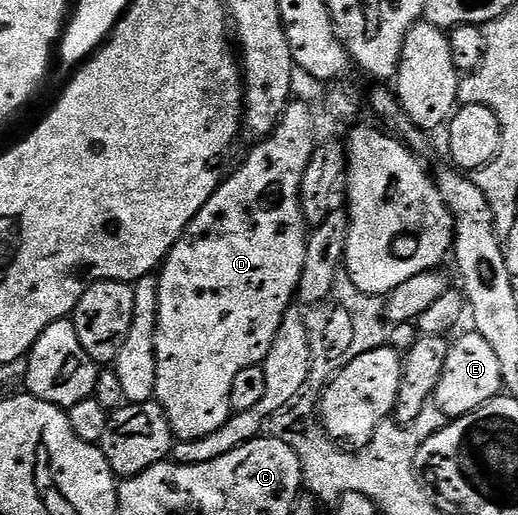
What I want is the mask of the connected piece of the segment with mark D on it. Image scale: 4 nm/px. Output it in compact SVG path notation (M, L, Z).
M299 100L289 102L276 129L253 146L240 170L221 181L158 270L155 401L164 409L173 435L181 442L210 436L232 417L230 388L242 368L261 365L270 352L270 344L274 344L274 336L297 297L306 264L310 230L300 204L300 189L312 153L318 149L311 108Z

